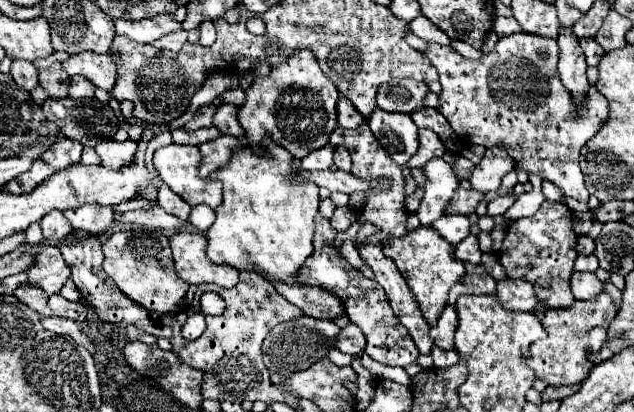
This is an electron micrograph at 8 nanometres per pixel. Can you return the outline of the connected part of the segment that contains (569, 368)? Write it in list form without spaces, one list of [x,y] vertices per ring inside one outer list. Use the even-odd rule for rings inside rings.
[[[601,292],[597,298],[591,300],[575,300],[571,308],[547,310],[543,316],[547,338],[531,346],[531,356],[527,358],[527,366],[533,368],[539,380],[553,386],[583,382],[593,368],[593,362],[589,362],[587,352],[597,352],[605,344],[607,328],[613,322],[615,314],[617,308],[605,292]]]

